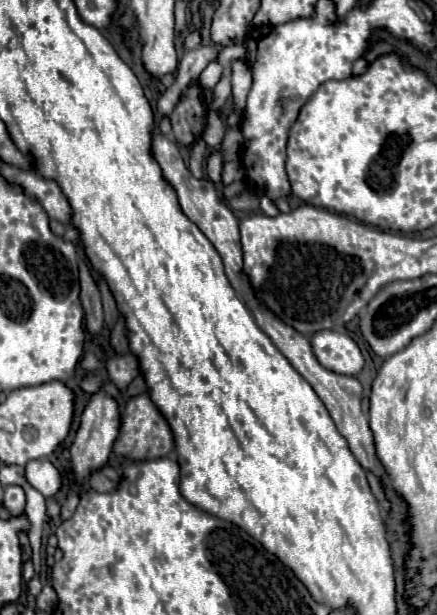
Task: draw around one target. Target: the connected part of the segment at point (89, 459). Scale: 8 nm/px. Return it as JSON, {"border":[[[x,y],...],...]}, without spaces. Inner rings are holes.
{"border":[[[105,391],[93,393],[81,415],[81,425],[79,425],[79,431],[71,445],[71,465],[77,473],[77,479],[89,477],[91,471],[95,471],[107,463],[113,443],[119,437],[119,429],[121,429],[121,411],[119,411],[117,401],[111,395],[107,395]]]}

